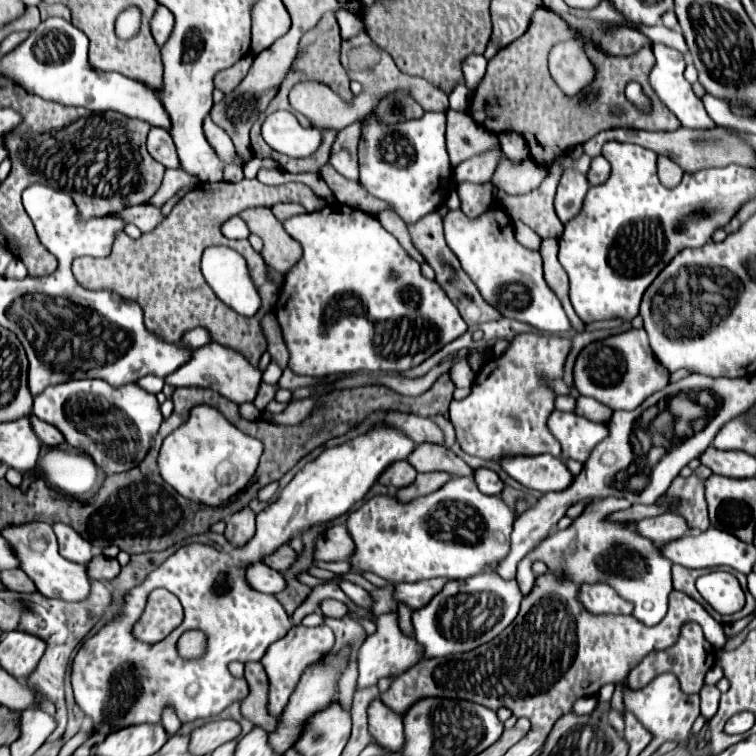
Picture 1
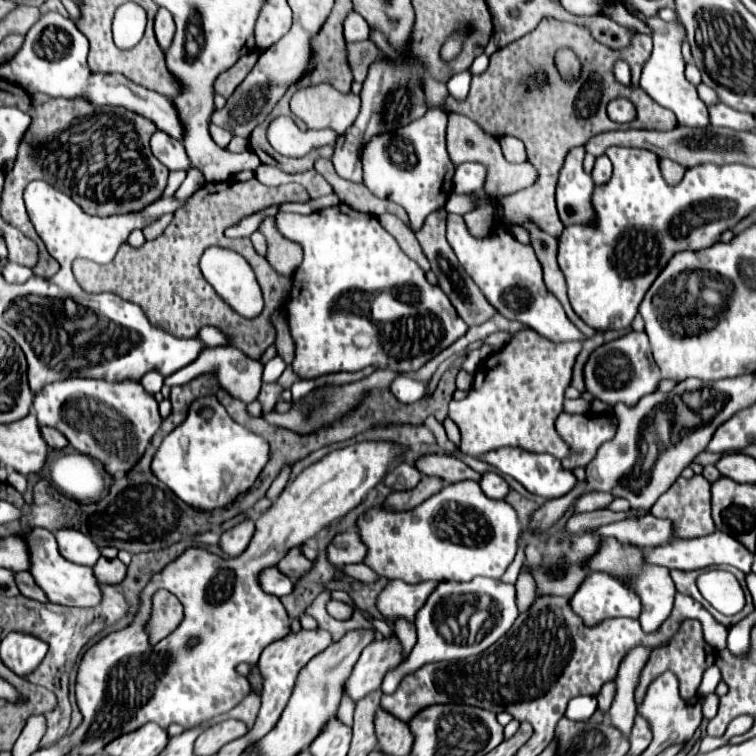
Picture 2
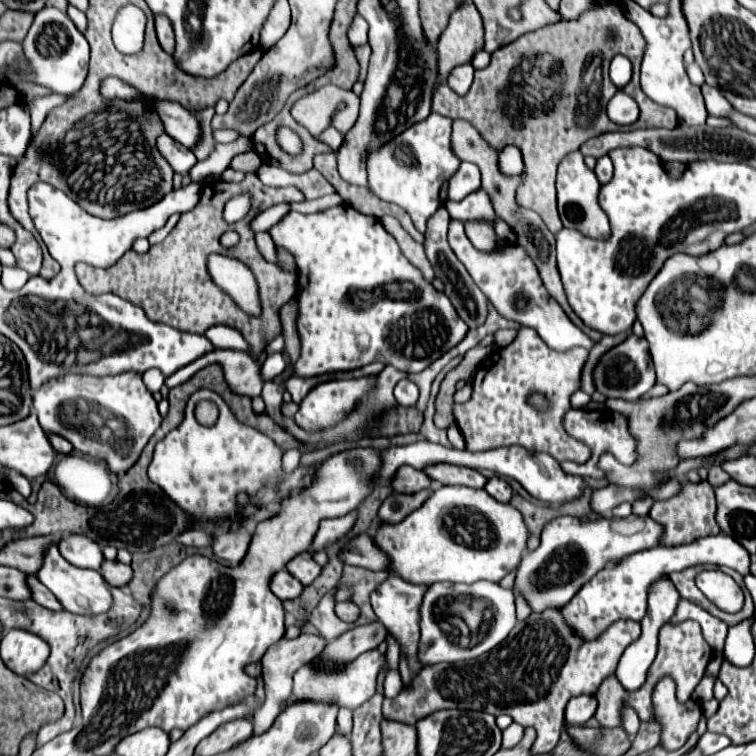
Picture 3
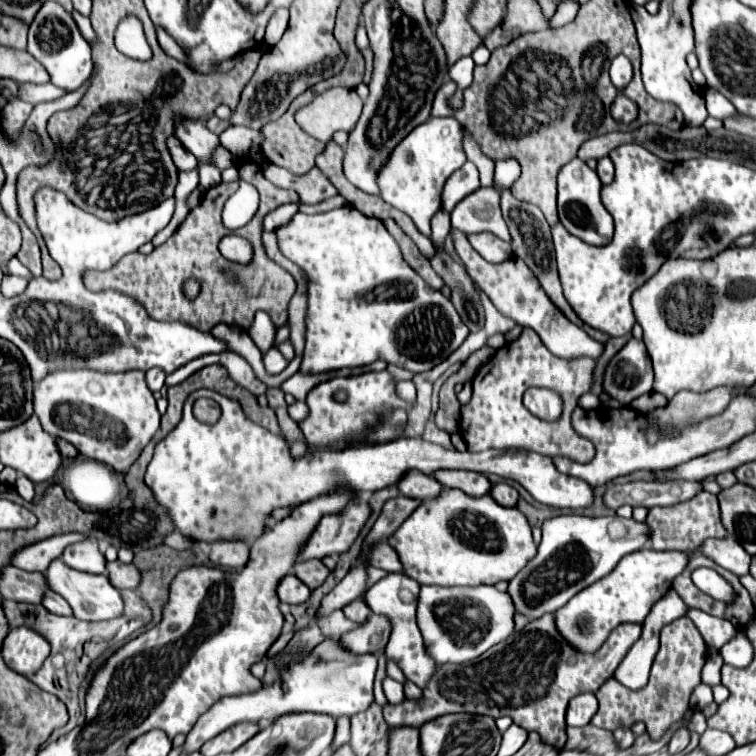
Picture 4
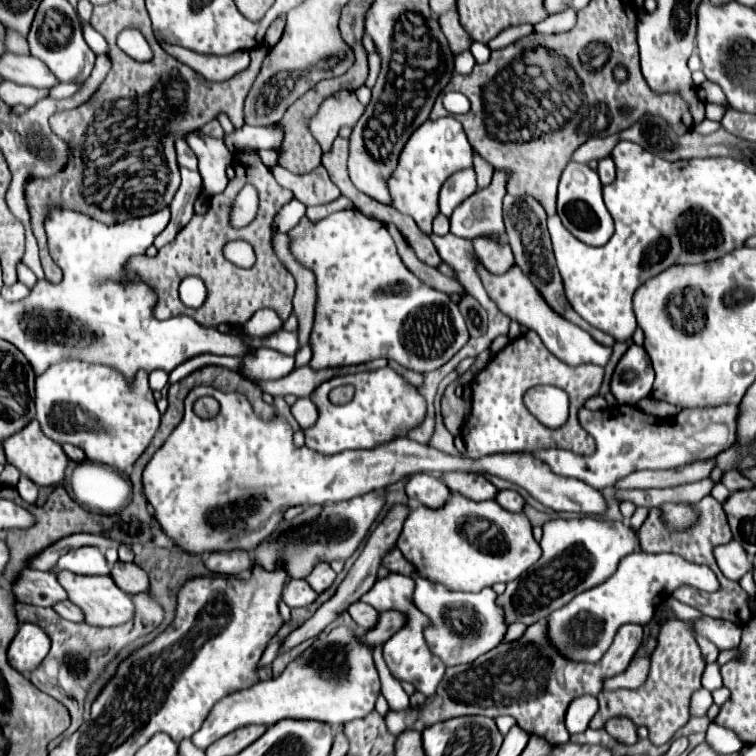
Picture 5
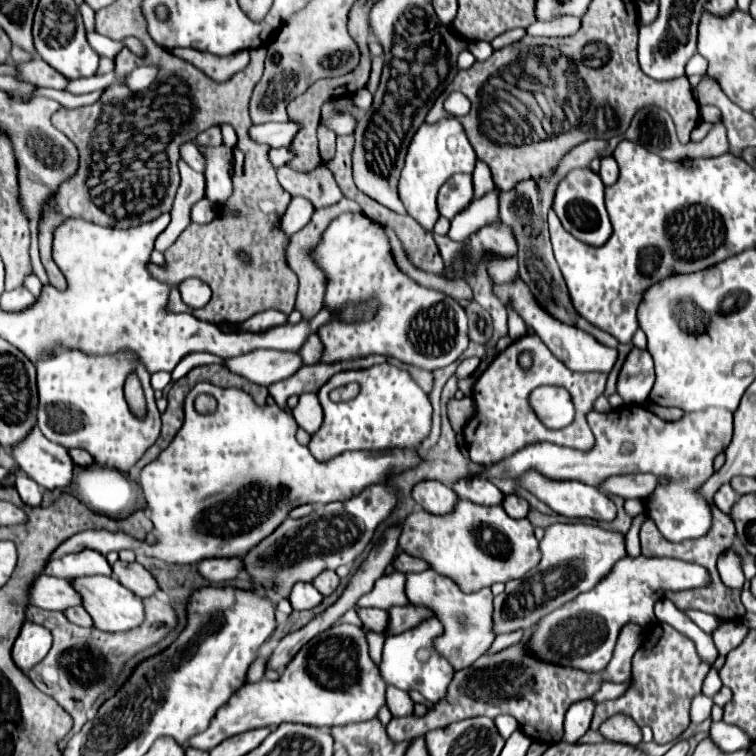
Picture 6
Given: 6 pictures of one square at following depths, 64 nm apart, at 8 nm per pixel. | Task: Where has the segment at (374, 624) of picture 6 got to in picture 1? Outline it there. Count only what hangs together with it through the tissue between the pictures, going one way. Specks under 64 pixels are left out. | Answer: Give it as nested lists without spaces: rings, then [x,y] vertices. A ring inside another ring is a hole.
[[[322,600],[320,602],[320,610],[324,616],[328,618],[344,618],[348,608],[344,602],[338,602],[338,600]]]

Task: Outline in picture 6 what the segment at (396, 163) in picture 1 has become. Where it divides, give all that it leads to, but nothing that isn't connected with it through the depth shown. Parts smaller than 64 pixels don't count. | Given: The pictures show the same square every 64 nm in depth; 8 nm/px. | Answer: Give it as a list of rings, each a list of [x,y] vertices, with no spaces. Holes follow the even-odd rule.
[[[454,116],[442,118],[434,124],[422,124],[408,146],[408,154],[398,182],[398,194],[406,212],[424,230],[430,232],[440,216],[436,208],[436,196],[440,186],[456,172],[474,172],[474,164],[476,164],[476,154],[464,134],[462,124]]]

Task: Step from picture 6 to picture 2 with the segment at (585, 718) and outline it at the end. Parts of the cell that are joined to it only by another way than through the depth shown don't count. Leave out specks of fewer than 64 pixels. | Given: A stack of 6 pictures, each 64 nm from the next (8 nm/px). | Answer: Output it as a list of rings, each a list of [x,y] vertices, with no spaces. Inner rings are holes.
[[[578,696],[572,698],[566,710],[566,718],[570,720],[588,720],[596,711],[597,699],[595,696]]]

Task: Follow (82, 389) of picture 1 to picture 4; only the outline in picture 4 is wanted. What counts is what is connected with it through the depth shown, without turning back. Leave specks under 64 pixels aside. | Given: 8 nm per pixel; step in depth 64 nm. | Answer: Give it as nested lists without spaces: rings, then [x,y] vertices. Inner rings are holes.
[[[94,370],[52,372],[34,388],[34,414],[48,434],[68,440],[82,456],[104,462],[120,474],[126,474],[138,460],[160,426],[160,412],[142,370],[118,374]]]

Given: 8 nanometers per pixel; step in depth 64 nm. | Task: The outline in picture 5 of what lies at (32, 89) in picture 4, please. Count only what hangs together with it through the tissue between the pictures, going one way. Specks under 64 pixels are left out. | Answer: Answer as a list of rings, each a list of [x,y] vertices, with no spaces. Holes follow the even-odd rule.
[[[56,84],[56,86],[48,88],[48,98],[56,98],[56,100],[68,98],[68,96],[72,96],[74,92],[78,92],[80,86],[82,86],[82,84]]]

